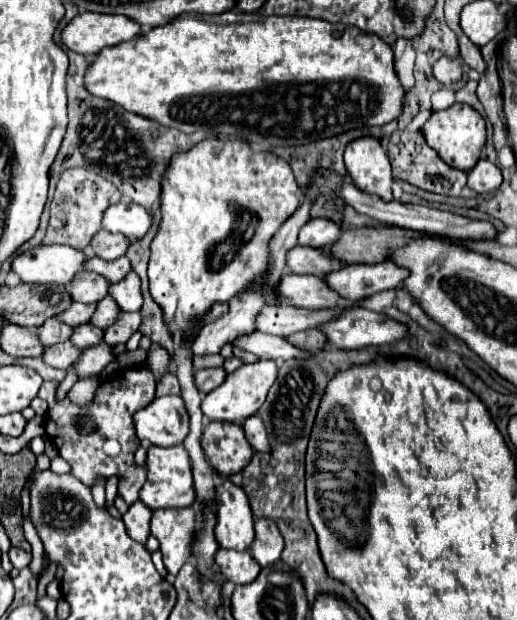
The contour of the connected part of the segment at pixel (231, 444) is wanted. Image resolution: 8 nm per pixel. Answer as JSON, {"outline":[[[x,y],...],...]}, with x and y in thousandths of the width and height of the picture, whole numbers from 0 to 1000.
{"outline":[[[406,679],[391,698],[391,724],[406,750],[426,769],[464,763],[491,731],[472,705],[472,692],[456,682]]]}

